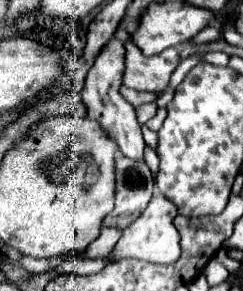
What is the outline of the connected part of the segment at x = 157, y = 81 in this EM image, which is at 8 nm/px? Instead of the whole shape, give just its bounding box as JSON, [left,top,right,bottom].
[116,29,180,93]

